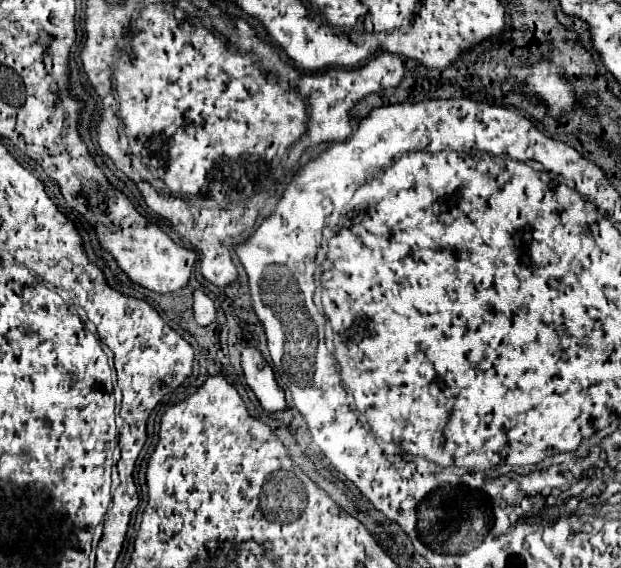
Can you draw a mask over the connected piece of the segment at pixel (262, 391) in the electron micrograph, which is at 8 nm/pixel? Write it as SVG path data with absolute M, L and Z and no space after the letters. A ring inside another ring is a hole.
M256 348L242 350L242 368L246 384L252 388L266 412L284 412L286 400L284 390L278 386L272 368L262 360Z

